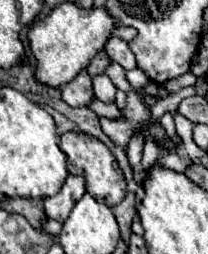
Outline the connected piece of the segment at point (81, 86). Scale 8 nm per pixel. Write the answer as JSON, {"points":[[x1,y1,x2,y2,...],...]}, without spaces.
{"points":[[80,71,78,77,62,87,62,99,70,107,88,107,94,101,92,77,86,71]]}

